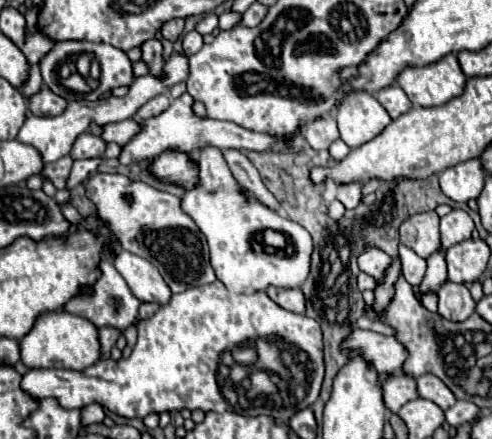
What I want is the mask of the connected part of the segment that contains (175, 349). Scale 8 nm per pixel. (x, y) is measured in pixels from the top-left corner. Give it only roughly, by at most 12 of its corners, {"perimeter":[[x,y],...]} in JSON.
{"perimeter":[[221,282],[137,322],[129,358],[31,368],[21,390],[125,418],[223,412],[217,366],[279,336],[323,378],[321,326]]}

